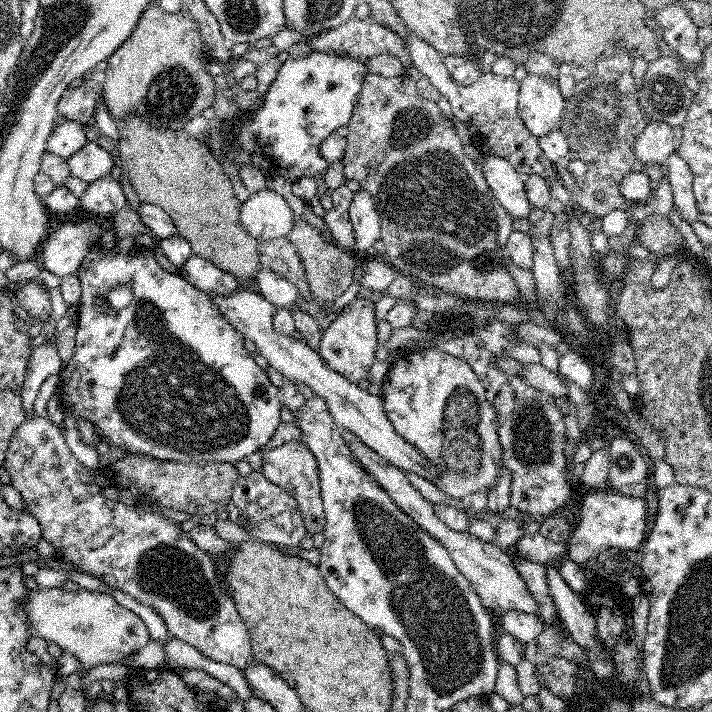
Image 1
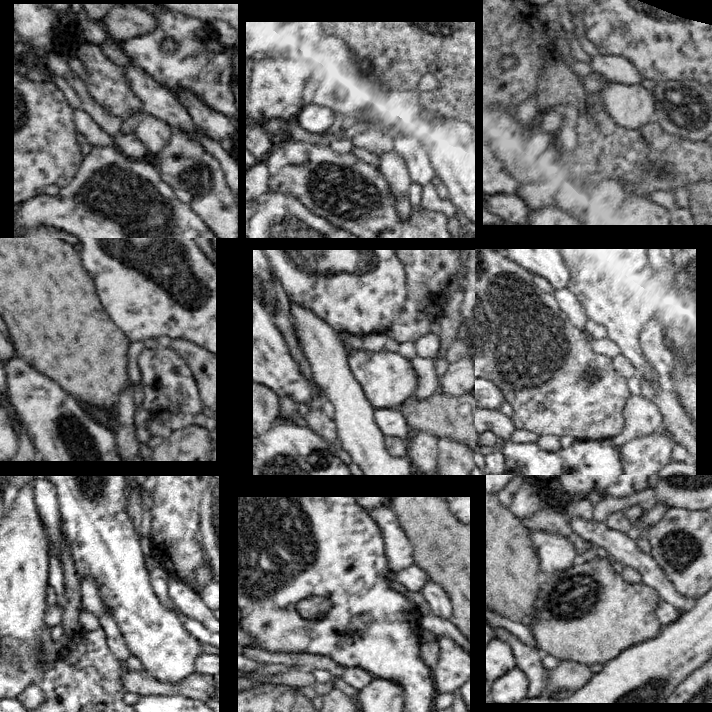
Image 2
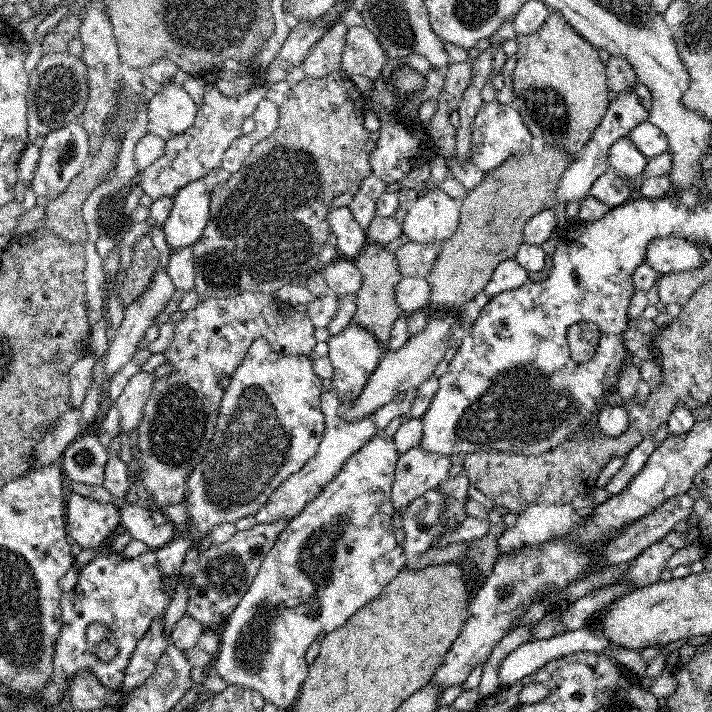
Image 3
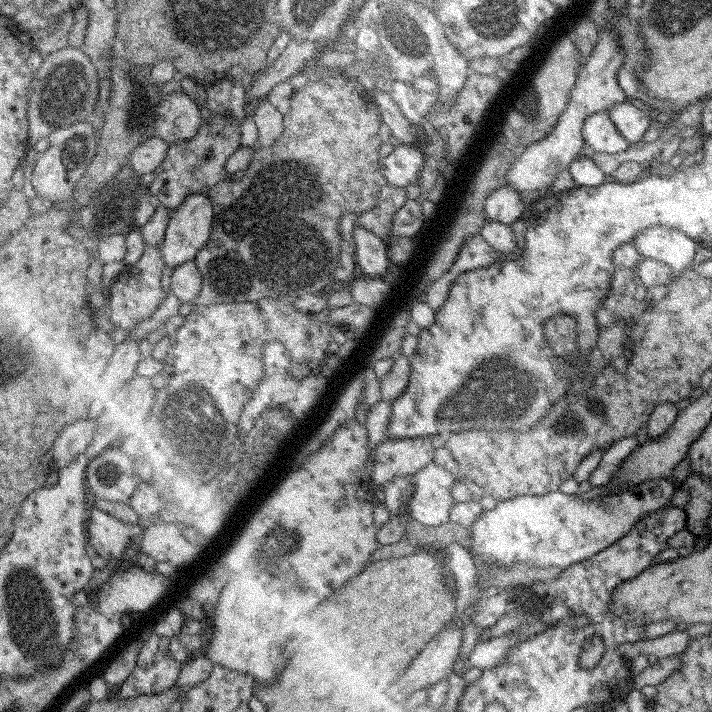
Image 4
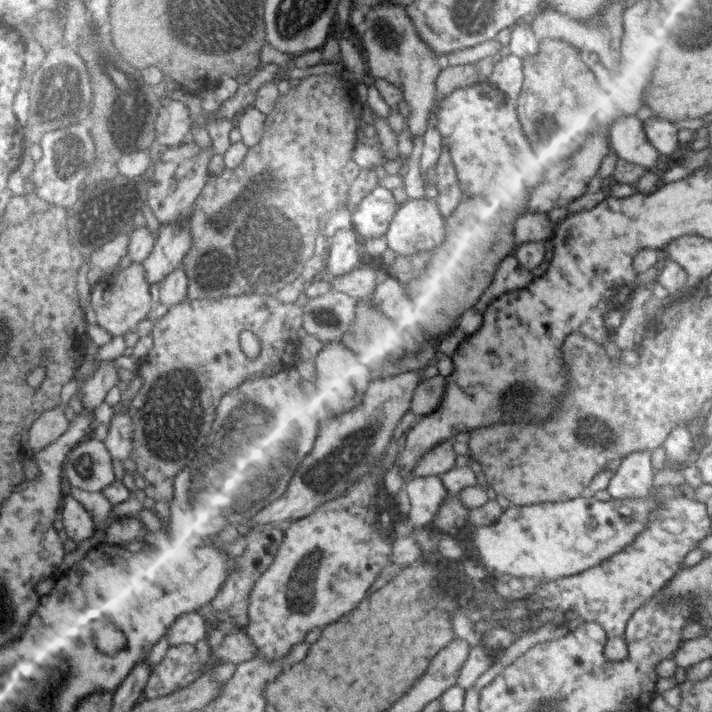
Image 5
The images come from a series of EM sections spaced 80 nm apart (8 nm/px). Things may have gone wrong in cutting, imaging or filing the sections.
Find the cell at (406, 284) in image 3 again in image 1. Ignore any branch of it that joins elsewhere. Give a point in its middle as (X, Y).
(279, 293)

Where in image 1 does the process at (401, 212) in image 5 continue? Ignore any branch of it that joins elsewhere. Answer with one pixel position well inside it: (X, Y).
(264, 216)

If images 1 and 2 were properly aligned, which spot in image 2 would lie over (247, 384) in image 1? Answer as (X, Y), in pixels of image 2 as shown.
(324, 470)

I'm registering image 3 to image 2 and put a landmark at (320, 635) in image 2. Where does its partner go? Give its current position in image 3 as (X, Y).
(610, 329)

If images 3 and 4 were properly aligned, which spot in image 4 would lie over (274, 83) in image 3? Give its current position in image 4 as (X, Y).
(280, 87)

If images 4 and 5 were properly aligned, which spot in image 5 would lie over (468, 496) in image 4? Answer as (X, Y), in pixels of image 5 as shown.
(489, 502)

